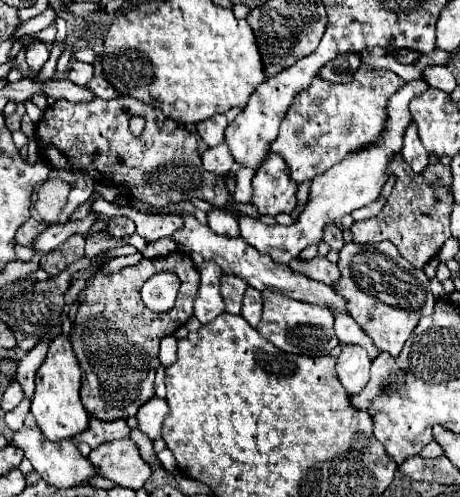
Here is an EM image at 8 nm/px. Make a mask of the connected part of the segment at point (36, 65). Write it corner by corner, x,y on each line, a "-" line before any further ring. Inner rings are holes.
41,41
29,43
29,47
25,49
25,55
27,55
27,65
31,71
41,71
45,61
49,59
49,51

